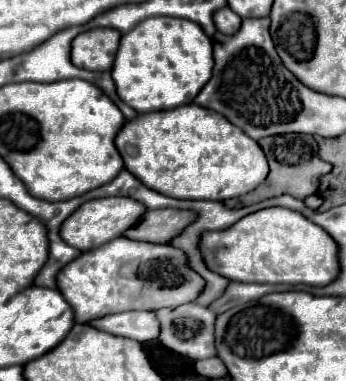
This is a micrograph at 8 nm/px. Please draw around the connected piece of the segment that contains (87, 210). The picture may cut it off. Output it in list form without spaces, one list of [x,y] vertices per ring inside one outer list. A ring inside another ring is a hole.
[[[105,197],[105,199],[93,199],[87,201],[83,207],[79,207],[65,223],[61,229],[61,237],[73,245],[79,251],[89,251],[93,247],[105,245],[111,239],[123,237],[123,233],[131,227],[135,227],[143,213],[145,213],[145,205],[141,205],[139,201],[133,201],[129,197]]]

